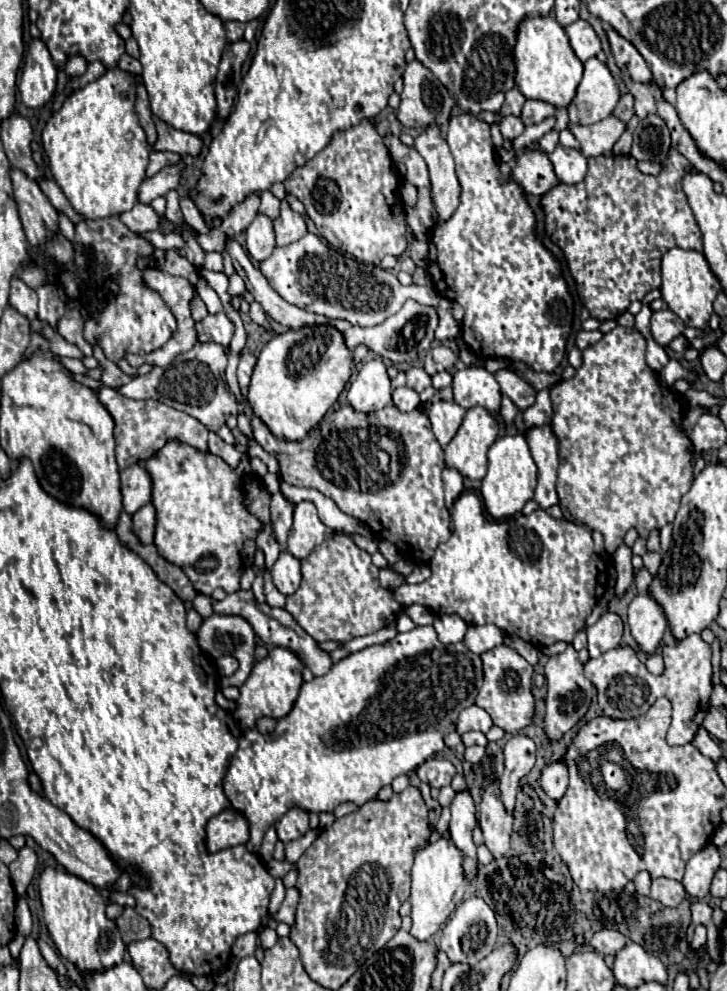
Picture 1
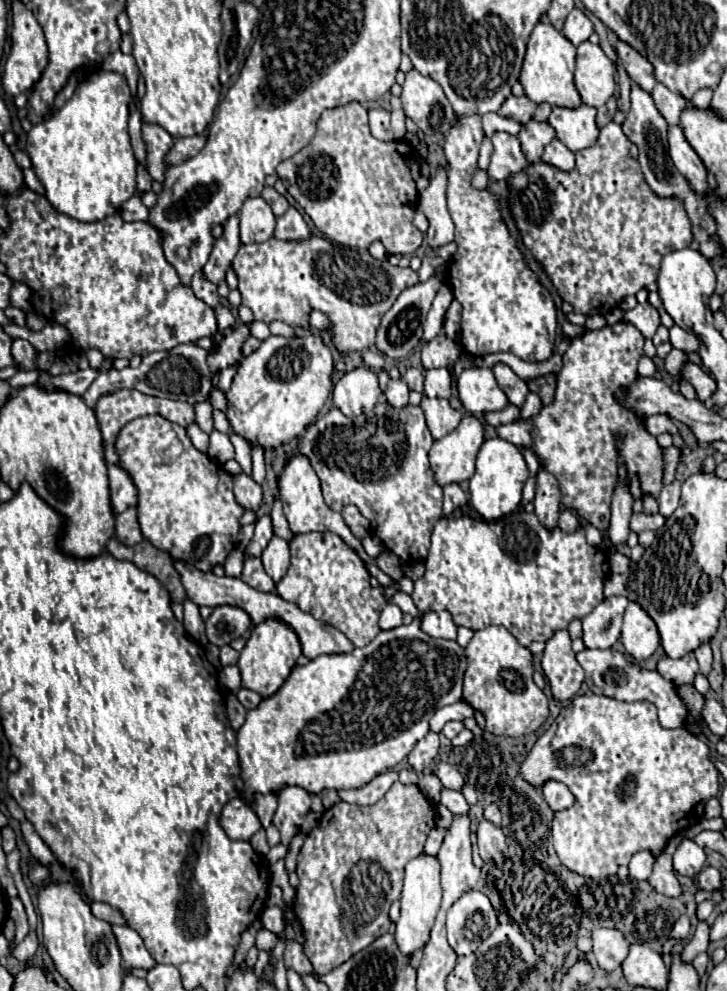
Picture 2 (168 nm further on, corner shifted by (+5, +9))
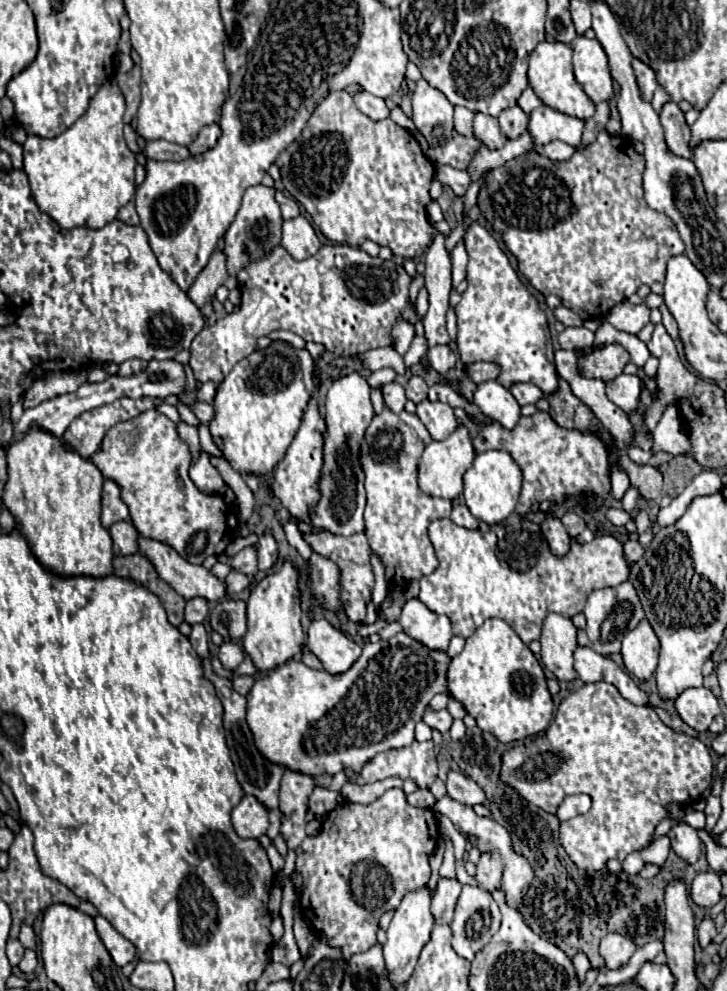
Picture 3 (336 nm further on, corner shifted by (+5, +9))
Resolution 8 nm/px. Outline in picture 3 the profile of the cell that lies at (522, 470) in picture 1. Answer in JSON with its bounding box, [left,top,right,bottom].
[464,450,522,526]

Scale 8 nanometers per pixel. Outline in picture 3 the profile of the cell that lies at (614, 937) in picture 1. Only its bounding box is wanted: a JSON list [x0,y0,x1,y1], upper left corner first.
[600,934,636,970]

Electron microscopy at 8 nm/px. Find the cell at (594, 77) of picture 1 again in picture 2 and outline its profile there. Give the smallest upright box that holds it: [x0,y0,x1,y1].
[574,40,616,108]

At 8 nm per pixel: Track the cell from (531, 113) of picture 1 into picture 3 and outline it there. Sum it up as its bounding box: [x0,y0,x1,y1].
[498,106,528,138]

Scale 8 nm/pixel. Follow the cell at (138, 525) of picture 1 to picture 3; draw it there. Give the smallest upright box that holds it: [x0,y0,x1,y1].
[108,520,138,556]

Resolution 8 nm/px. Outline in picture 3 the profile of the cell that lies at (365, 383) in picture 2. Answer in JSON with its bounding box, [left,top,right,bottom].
[310,372,374,536]

